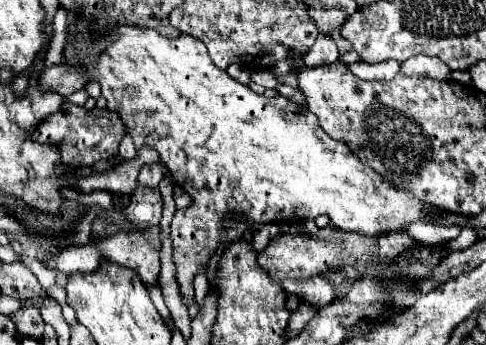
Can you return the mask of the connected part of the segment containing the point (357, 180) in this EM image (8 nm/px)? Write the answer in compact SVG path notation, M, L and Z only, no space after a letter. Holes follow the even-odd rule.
M121 27L115 35L99 35L97 39L83 41L83 45L67 41L63 57L75 63L93 81L101 83L101 95L107 99L107 109L119 113L135 147L141 149L149 145L159 151L161 161L171 171L175 183L193 197L193 203L187 209L175 211L171 223L173 261L187 307L195 297L193 275L211 259L217 245L237 241L247 229L259 229L271 221L315 219L327 215L331 225L341 231L377 237L391 231L401 233L411 223L423 219L431 221L433 215L441 211L415 199L403 187L361 163L347 143L331 139L319 127L315 115L311 115L307 107L299 107L281 95L267 99L229 77L227 71L211 63L207 47L191 35L183 33L177 39L167 39L157 31ZM227 213L243 213L249 223L235 223L233 229L223 229L223 217Z

